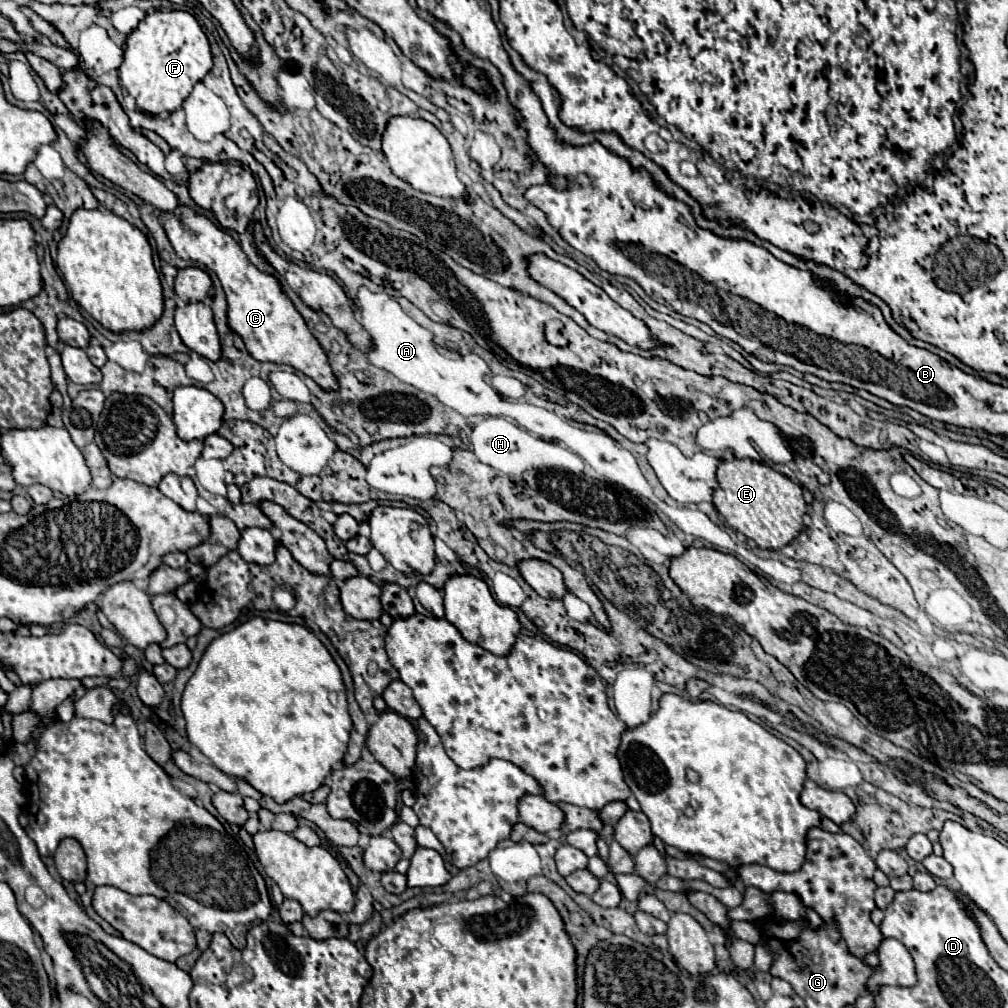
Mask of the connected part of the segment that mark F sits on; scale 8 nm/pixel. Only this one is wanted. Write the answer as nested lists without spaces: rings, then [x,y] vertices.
[[[151,12],[127,36],[123,64],[119,66],[121,86],[137,100],[139,108],[161,114],[181,108],[193,86],[211,70],[211,48],[199,22],[189,12]]]

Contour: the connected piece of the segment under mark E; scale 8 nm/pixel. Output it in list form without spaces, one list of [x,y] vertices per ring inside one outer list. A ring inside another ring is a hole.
[[[749,458],[721,460],[717,466],[719,486],[713,492],[713,504],[725,518],[727,526],[753,540],[759,548],[777,550],[789,544],[803,530],[803,516],[807,504],[801,494],[801,486],[791,478],[775,472],[771,466]]]

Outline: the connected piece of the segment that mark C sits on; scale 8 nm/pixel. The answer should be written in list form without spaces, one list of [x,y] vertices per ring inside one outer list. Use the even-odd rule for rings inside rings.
[[[179,206],[175,212],[163,212],[159,216],[163,218],[163,226],[175,248],[175,254],[183,260],[195,260],[219,276],[229,304],[229,328],[241,336],[247,352],[255,360],[289,364],[313,378],[327,392],[335,392],[339,388],[325,350],[311,334],[303,316],[295,310],[293,302],[283,292],[281,282],[275,276],[253,266],[241,246],[225,230],[219,230],[209,218],[195,214],[191,208]]]

